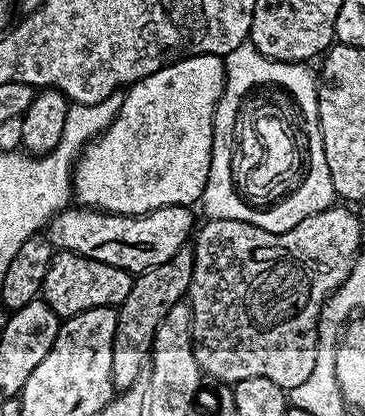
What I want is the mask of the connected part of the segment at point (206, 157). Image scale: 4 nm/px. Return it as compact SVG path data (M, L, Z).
M188 56L179 58L173 64L156 70L148 78L138 80L125 89L126 97L116 114L116 118L97 137L83 147L79 157L74 162L72 173L72 196L83 208L93 208L99 212L115 212L118 216L142 216L164 206L176 206L184 204L194 206L201 201L202 191L208 182L208 166L212 162L212 118L214 117L214 105L220 102L220 98L226 89L226 61L221 56Z

